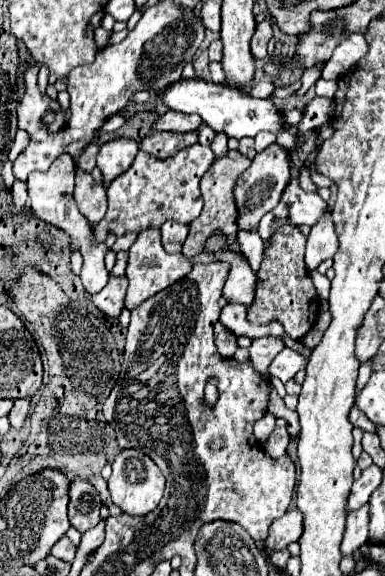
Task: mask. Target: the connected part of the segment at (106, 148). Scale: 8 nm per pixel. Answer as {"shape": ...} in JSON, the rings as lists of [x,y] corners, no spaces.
{"shape":[[[118,137],[100,145],[98,169],[104,175],[104,183],[110,183],[120,173],[124,173],[138,153],[138,143],[130,137]]]}

